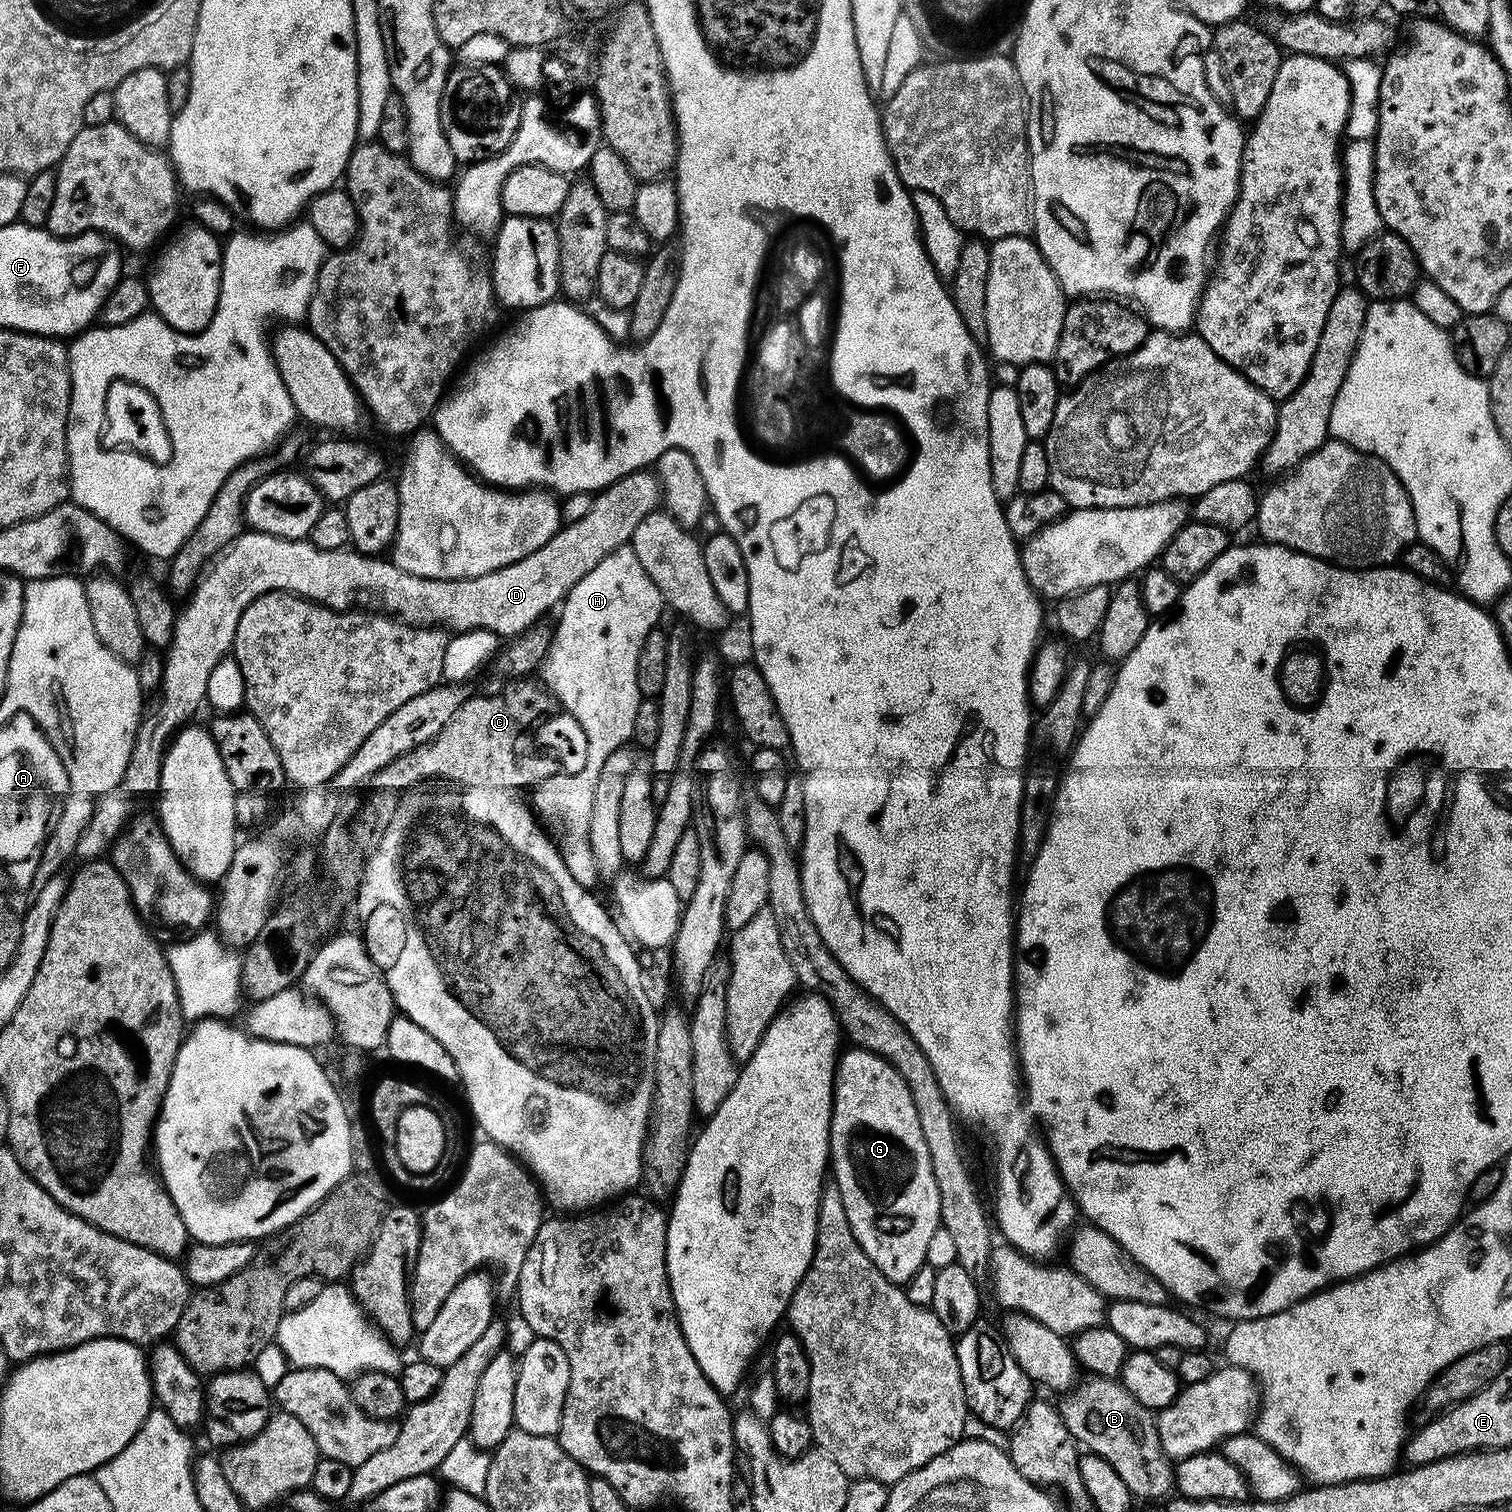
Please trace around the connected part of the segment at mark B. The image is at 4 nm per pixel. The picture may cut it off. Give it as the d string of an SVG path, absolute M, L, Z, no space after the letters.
M1091 1375L1084 1379L1077 1390L1058 1402L1060 1416L1066 1422L1073 1440L1081 1447L1086 1446L1084 1448L1089 1453L1106 1460L1133 1497L1167 1497L1175 1485L1175 1469L1161 1450L1153 1411L1142 1406L1124 1384L1113 1377Z

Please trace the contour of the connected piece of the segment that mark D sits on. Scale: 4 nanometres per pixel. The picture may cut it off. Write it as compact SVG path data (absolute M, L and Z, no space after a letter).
M641 470L639 472L632 472L628 476L624 476L618 482L614 482L610 487L604 488L602 491L595 493L590 510L587 510L586 514L582 518L578 518L577 521L572 523L565 523L561 527L560 531L554 534L554 538L550 538L550 542L546 542L546 546L542 546L538 550L534 550L534 554L530 554L526 558L522 558L518 562L514 562L510 566L505 568L499 568L494 570L490 574L482 574L478 578L462 578L461 580L435 580L434 578L418 578L414 574L406 574L402 570L398 570L392 565L387 559L377 558L372 554L365 554L355 550L337 550L334 548L319 549L313 546L307 539L302 540L287 540L286 538L272 537L268 533L255 532L253 530L244 530L239 536L233 538L231 542L225 548L221 549L214 559L204 568L202 575L195 583L195 587L192 588L190 595L187 597L188 605L183 609L179 609L176 625L172 631L172 643L167 649L166 655L163 657L164 661L164 676L160 680L160 687L158 689L158 695L155 697L156 703L151 703L151 706L141 715L140 725L136 731L136 741L134 742L134 750L130 752L130 762L126 766L126 774L122 778L122 782L113 790L108 792L107 795L100 798L99 802L94 811L92 811L92 817L88 819L88 825L80 832L80 837L76 843L74 852L81 857L81 861L87 862L103 857L105 853L109 851L110 846L114 843L117 836L124 831L125 824L128 823L130 817L133 815L132 807L136 804L136 799L139 796L148 796L151 794L159 793L160 791L160 767L164 761L164 753L166 751L166 743L169 738L179 729L181 726L189 723L188 716L192 716L200 707L205 707L208 699L208 683L210 682L210 674L214 672L214 666L218 664L220 660L225 659L232 651L232 643L234 642L234 630L238 630L238 618L242 618L242 614L246 610L246 606L250 606L250 602L254 602L262 594L267 592L294 592L297 596L304 597L305 600L314 600L318 604L324 605L325 608L335 608L337 610L348 610L353 607L352 604L356 599L360 599L361 605L371 605L373 609L379 610L381 613L387 614L405 624L411 624L413 626L443 626L445 629L451 630L453 633L458 632L473 632L481 628L487 632L493 632L498 638L515 638L525 633L526 630L533 627L541 619L540 616L547 608L555 609L557 605L563 601L564 597L568 595L568 591L579 582L582 578L586 578L586 574L590 574L590 570L594 570L594 566L598 566L598 562L602 562L602 558L609 556L614 550L625 547L631 541L632 535L638 529L638 524L642 522L647 515L651 512L657 511L661 507L662 485L660 478L657 473L652 470Z

